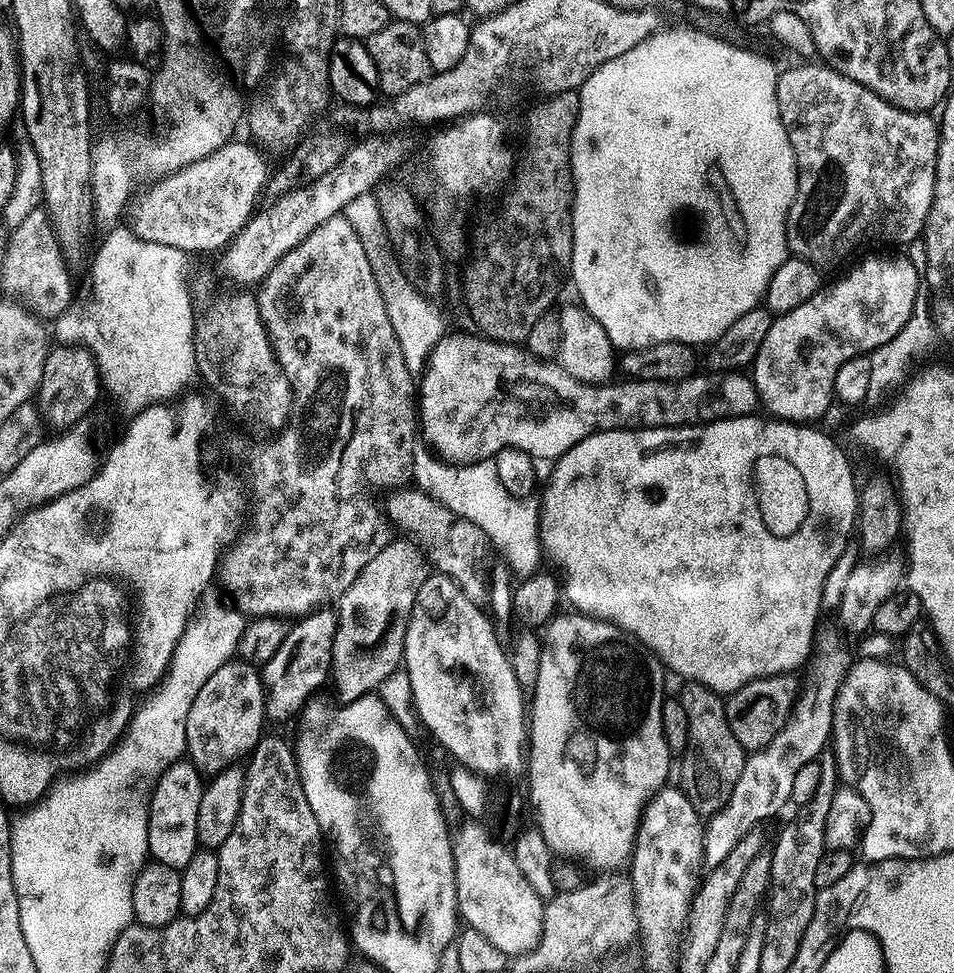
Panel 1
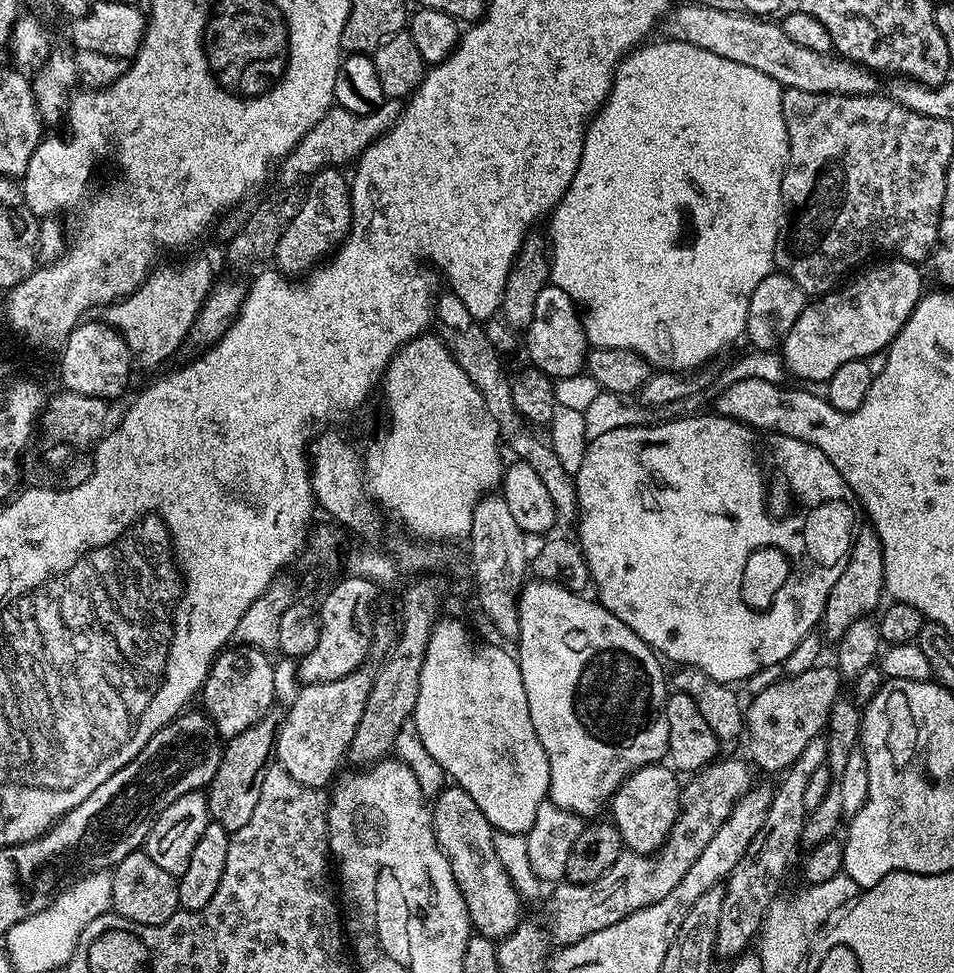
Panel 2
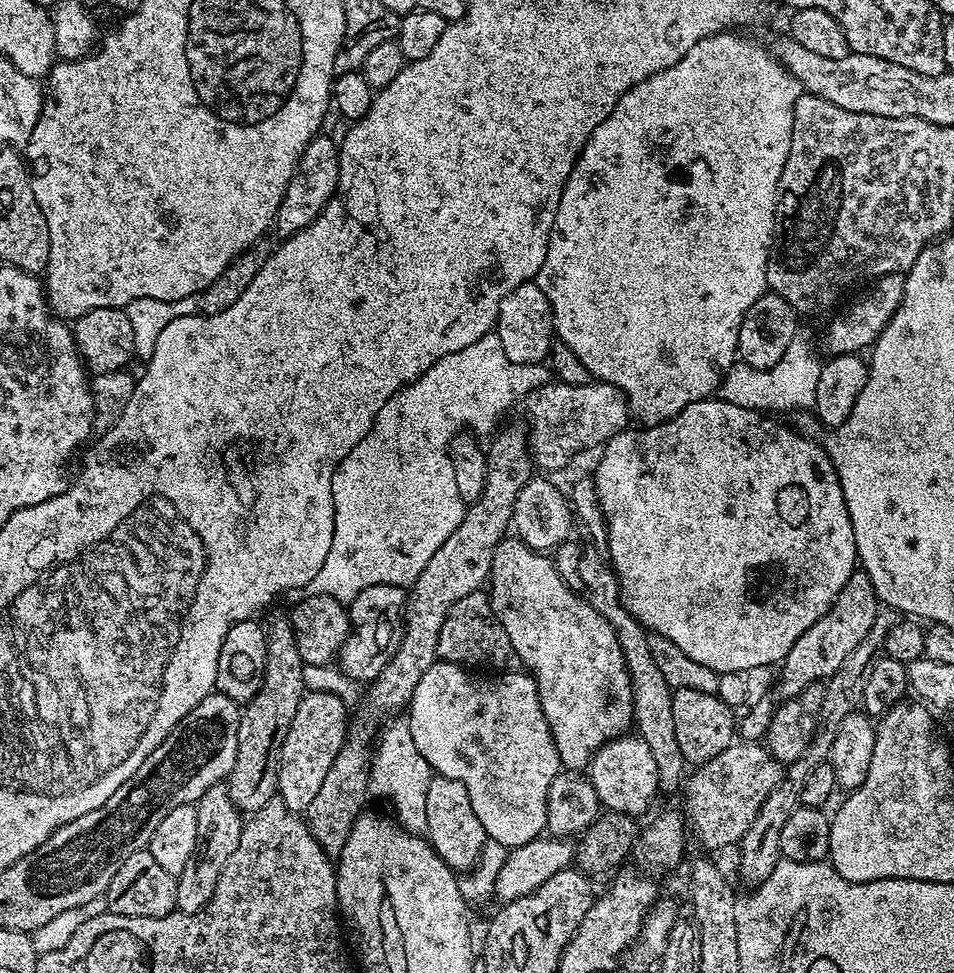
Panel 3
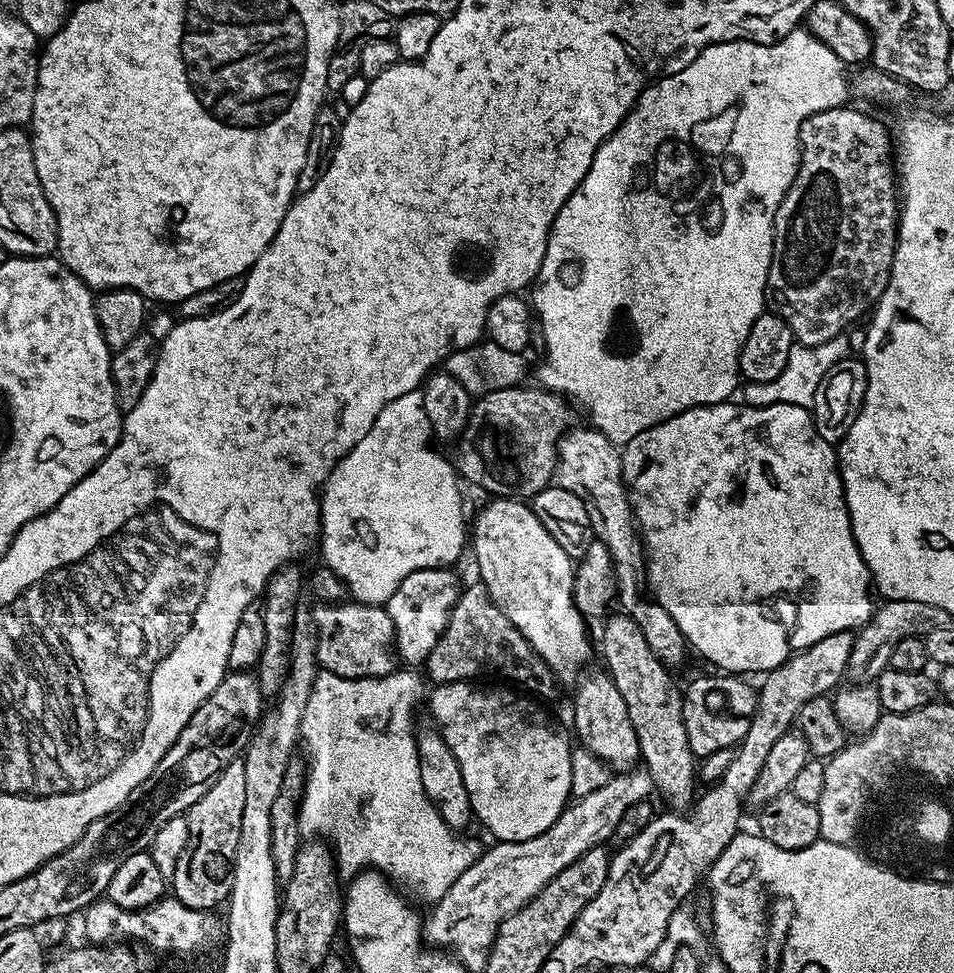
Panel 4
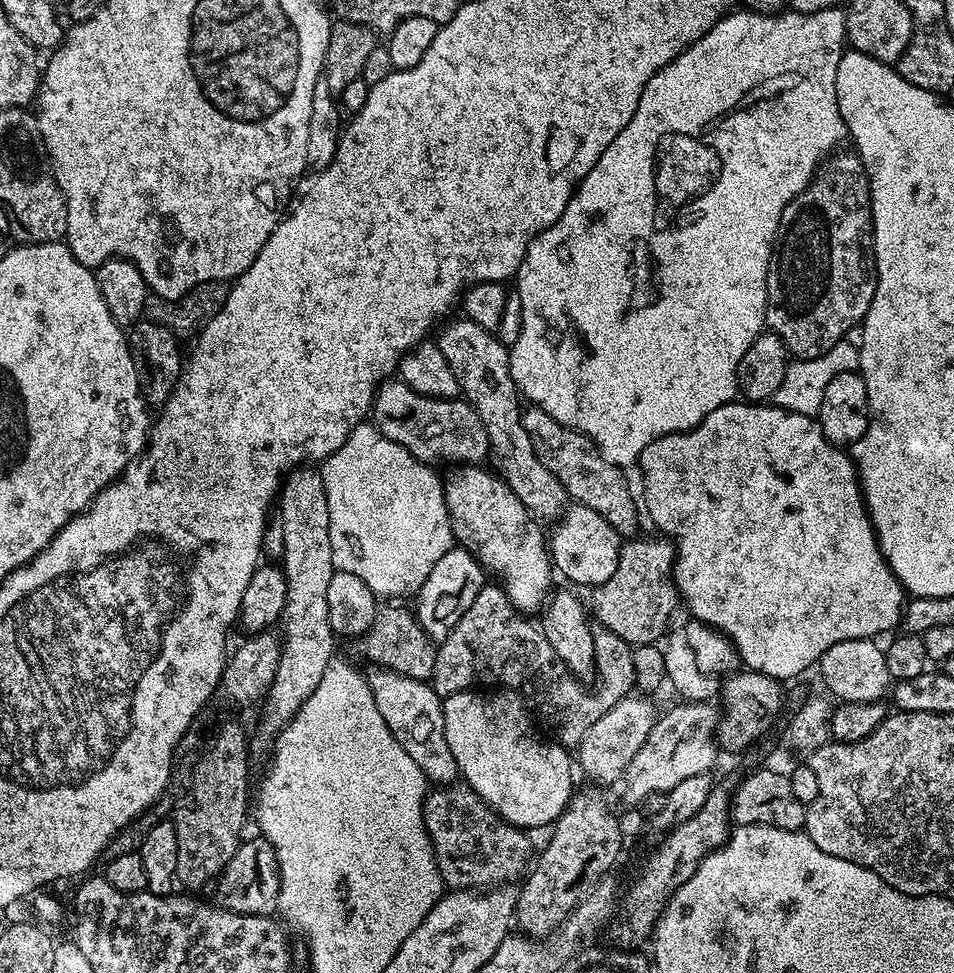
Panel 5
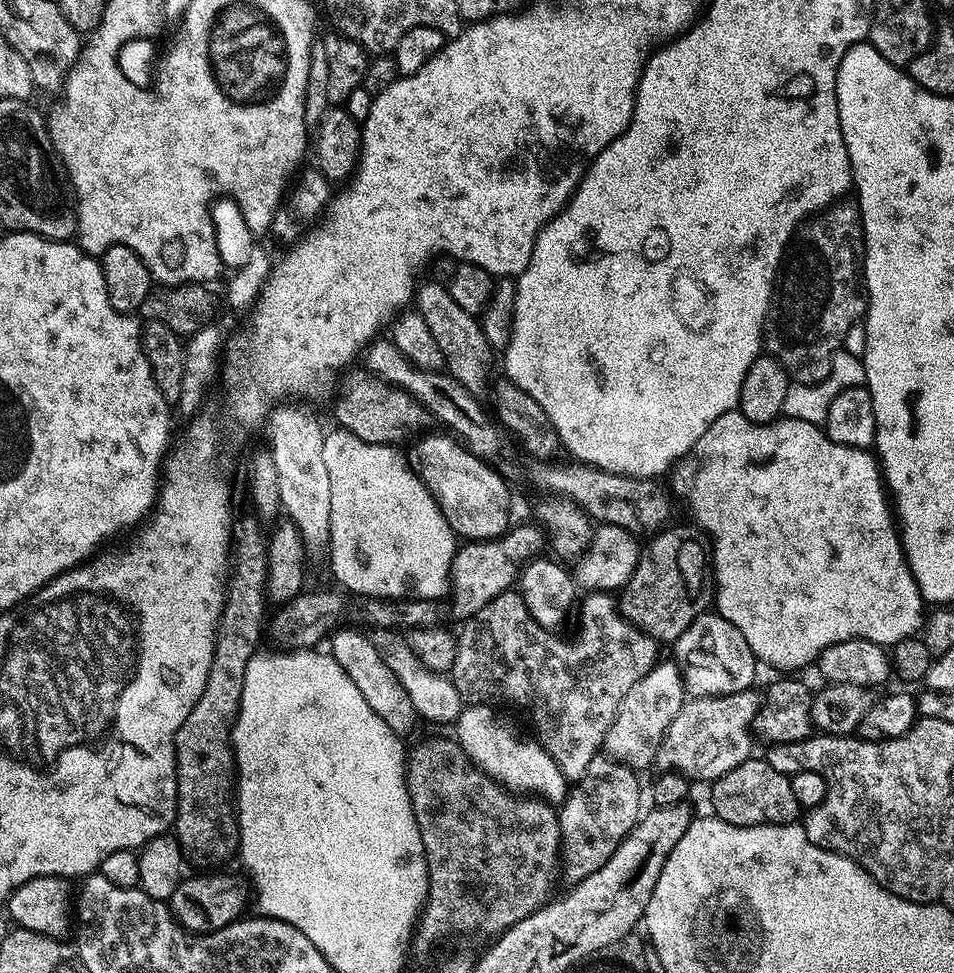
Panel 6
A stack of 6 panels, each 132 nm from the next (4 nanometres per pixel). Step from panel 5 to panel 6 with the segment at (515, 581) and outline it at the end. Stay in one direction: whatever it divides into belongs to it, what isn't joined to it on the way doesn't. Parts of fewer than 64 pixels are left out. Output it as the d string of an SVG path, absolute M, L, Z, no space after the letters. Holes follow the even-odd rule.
M443 435L422 437L412 449L407 449L408 463L418 466L420 481L436 498L436 505L457 537L468 542L503 537L509 531L508 515L512 512L507 482L492 469L489 461L475 456L457 437Z

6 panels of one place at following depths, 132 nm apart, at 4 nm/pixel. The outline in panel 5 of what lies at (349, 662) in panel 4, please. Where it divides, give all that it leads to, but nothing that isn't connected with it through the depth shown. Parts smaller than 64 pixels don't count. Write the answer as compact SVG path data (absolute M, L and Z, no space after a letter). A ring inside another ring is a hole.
M381 607L376 613L373 624L355 641L356 652L364 660L369 660L376 668L389 668L391 672L402 674L406 678L431 681L434 674L434 660L437 645L422 630L415 615L404 608Z

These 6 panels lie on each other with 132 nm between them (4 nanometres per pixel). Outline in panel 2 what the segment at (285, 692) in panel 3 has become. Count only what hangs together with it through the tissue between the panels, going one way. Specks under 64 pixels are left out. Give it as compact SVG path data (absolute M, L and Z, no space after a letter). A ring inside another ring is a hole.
M279 711L268 712L254 726L242 730L242 734L231 737L223 745L220 753L220 765L214 774L211 784L206 789L208 798L208 815L215 823L220 824L229 834L237 832L254 814L258 798L262 794L262 781L266 770L273 763L276 751L276 736L280 732Z

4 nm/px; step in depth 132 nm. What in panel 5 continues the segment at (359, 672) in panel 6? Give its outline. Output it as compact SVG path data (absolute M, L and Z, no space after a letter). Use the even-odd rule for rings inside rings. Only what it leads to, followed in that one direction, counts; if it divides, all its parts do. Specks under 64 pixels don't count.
M376 668L367 673L366 679L374 694L374 704L378 706L378 714L382 714L382 722L398 738L402 750L414 758L414 766L422 770L425 781L436 786L447 786L457 783L460 767L450 754L450 746L446 743L446 722L444 721L444 701L431 683L414 678L406 678L389 668Z

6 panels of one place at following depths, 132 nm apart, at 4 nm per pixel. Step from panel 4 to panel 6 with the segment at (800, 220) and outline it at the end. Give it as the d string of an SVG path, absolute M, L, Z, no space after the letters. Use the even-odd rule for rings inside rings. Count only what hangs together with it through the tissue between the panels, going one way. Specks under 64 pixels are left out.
M848 202L837 203L819 213L799 233L800 245L787 253L786 263L779 273L770 305L770 319L762 337L763 351L783 364L793 381L802 384L816 384L826 379L832 356L841 351L846 334L865 315L868 306L864 286L864 223L860 220L859 207L852 202L844 203Z

